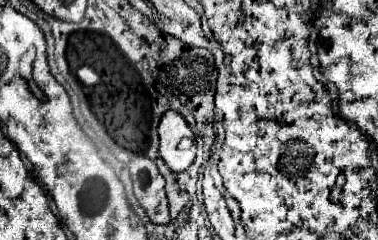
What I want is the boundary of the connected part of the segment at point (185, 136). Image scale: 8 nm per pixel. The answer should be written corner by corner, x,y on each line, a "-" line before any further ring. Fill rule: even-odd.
168,110
158,126
160,134
160,156
172,172
184,172
190,168
196,156
196,140
186,120

